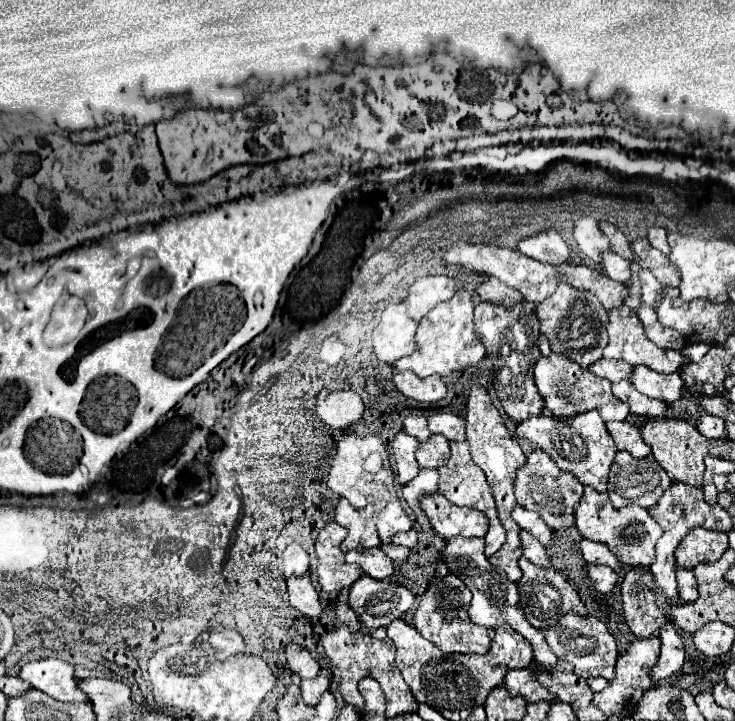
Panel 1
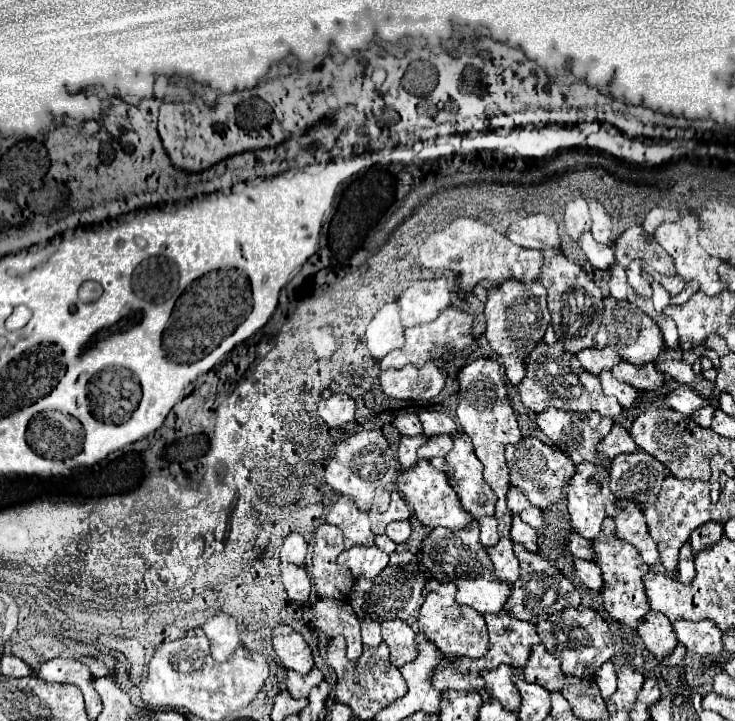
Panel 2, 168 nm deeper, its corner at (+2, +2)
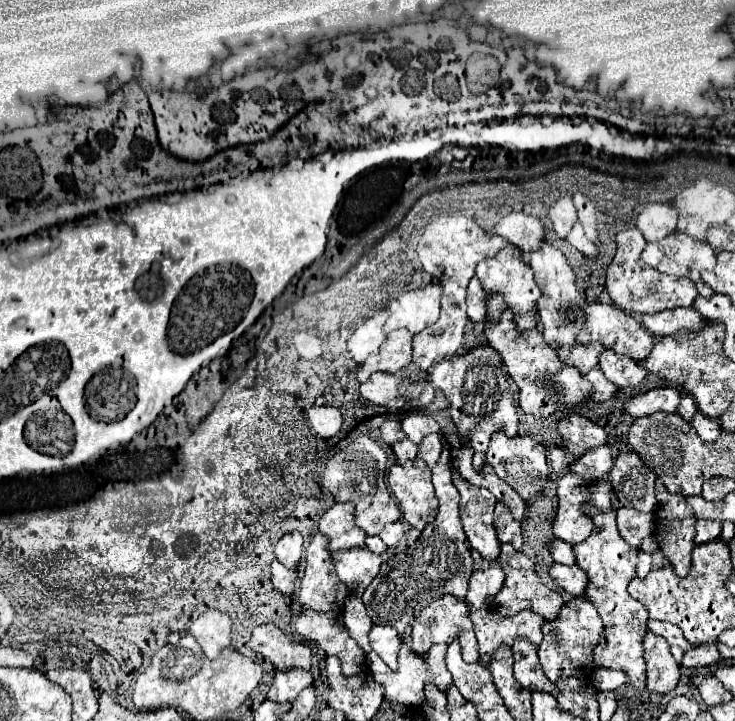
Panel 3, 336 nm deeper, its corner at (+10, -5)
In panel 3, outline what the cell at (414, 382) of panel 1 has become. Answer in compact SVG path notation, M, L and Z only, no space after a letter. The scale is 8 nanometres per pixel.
M410 363L396 373L372 373L370 379L360 385L360 395L388 409L416 411L432 403L434 387L428 373L416 363Z

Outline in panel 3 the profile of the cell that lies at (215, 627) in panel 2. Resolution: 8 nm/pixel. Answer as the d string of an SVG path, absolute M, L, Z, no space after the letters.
M208 609L192 623L190 633L196 637L206 657L216 659L220 651L230 645L230 629L232 629L232 621L226 613Z

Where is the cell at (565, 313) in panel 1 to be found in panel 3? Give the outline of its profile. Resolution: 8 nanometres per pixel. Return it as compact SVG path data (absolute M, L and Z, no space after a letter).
M546 243L538 251L530 253L530 267L534 271L536 283L540 287L540 299L538 299L538 311L542 319L542 335L552 347L572 345L576 339L576 333L582 329L586 315L584 315L584 295L576 287L576 275L572 273L564 253L556 249L554 245Z

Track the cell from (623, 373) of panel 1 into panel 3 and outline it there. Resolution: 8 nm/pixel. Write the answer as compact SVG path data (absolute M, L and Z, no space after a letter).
M596 341L588 343L588 345L574 343L574 345L564 345L564 347L556 349L560 361L574 365L576 369L580 369L582 375L586 375L590 369L594 369L598 365L602 351L604 351L604 345L600 345Z

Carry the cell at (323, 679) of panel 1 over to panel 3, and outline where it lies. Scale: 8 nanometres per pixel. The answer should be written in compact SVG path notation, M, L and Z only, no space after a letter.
M288 669L288 673L276 673L266 699L276 703L292 703L302 689L312 685L312 673L304 669Z

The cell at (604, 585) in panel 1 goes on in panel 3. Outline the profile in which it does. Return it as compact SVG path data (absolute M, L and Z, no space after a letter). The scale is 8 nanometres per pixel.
M552 563L548 569L552 581L556 583L558 589L566 591L572 597L582 597L586 593L586 585L588 585L588 577L584 571L580 571L576 565L568 567L562 563Z

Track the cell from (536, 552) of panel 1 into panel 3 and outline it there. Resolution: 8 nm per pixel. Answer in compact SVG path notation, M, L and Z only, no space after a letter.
M498 503L494 509L494 527L498 533L500 543L514 545L516 551L522 551L522 535L520 535L520 523L512 517L508 507L504 503Z

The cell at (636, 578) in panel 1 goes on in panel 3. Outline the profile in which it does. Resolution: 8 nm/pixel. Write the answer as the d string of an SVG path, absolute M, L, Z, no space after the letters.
M646 633L644 637L646 659L646 689L652 693L668 693L680 681L680 665L670 655L670 645L664 637Z

